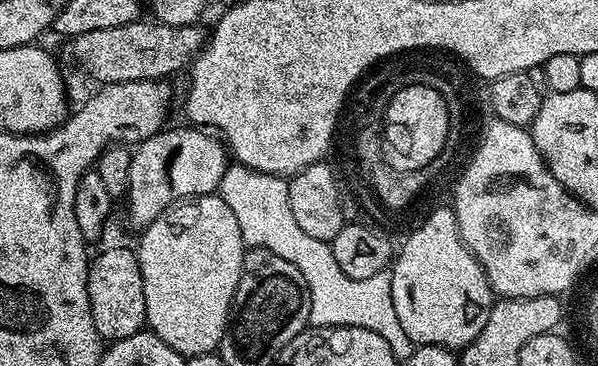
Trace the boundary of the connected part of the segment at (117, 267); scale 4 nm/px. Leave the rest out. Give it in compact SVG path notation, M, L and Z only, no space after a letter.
M113 245L90 260L87 295L91 303L91 319L95 319L95 331L99 331L102 342L127 339L146 328L147 299L143 295L143 275L132 248Z

